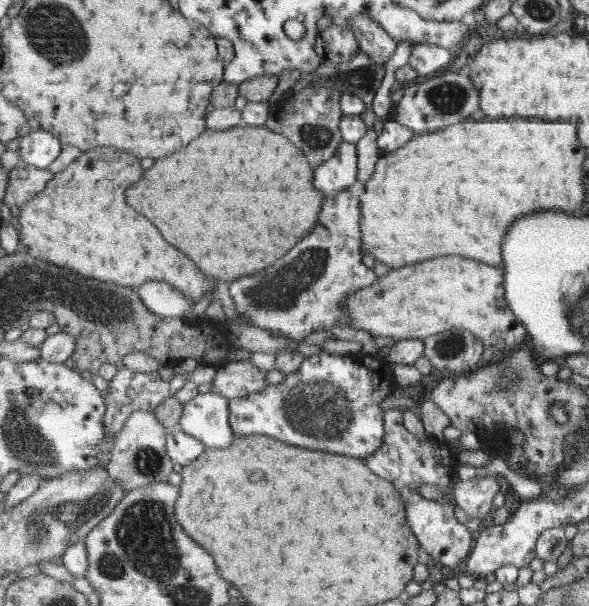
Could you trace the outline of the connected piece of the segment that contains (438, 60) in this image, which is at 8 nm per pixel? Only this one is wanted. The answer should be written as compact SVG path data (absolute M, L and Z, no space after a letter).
M414 44L408 56L408 64L417 75L425 76L438 70L451 62L451 54L447 48L436 44Z

